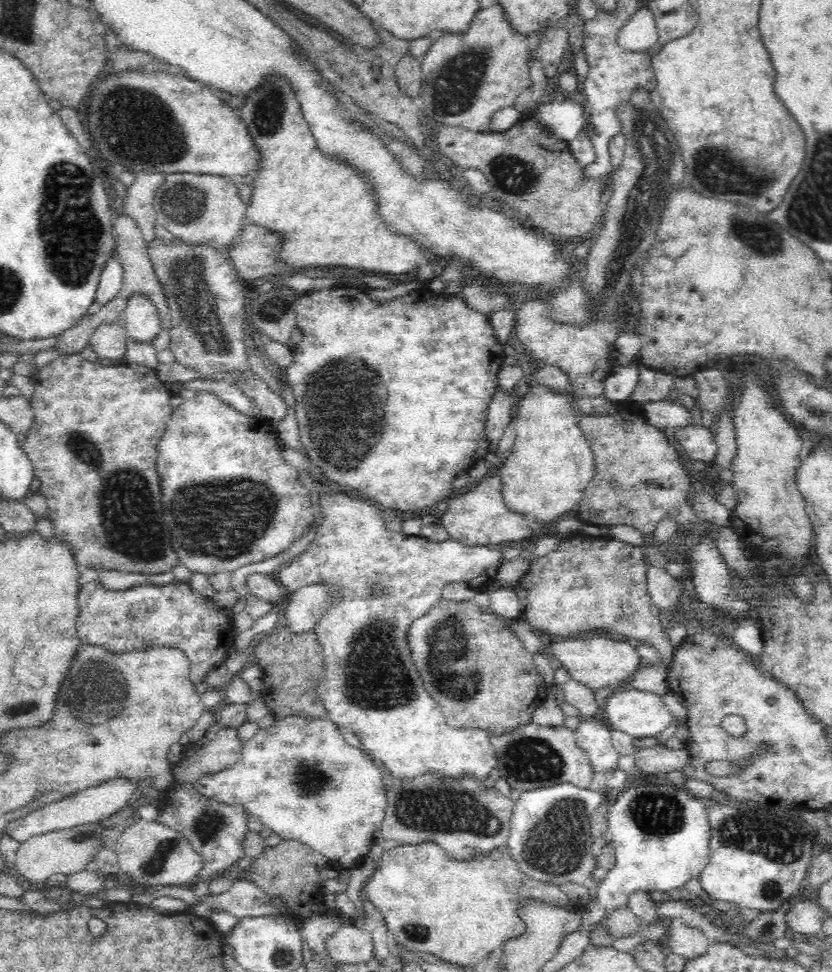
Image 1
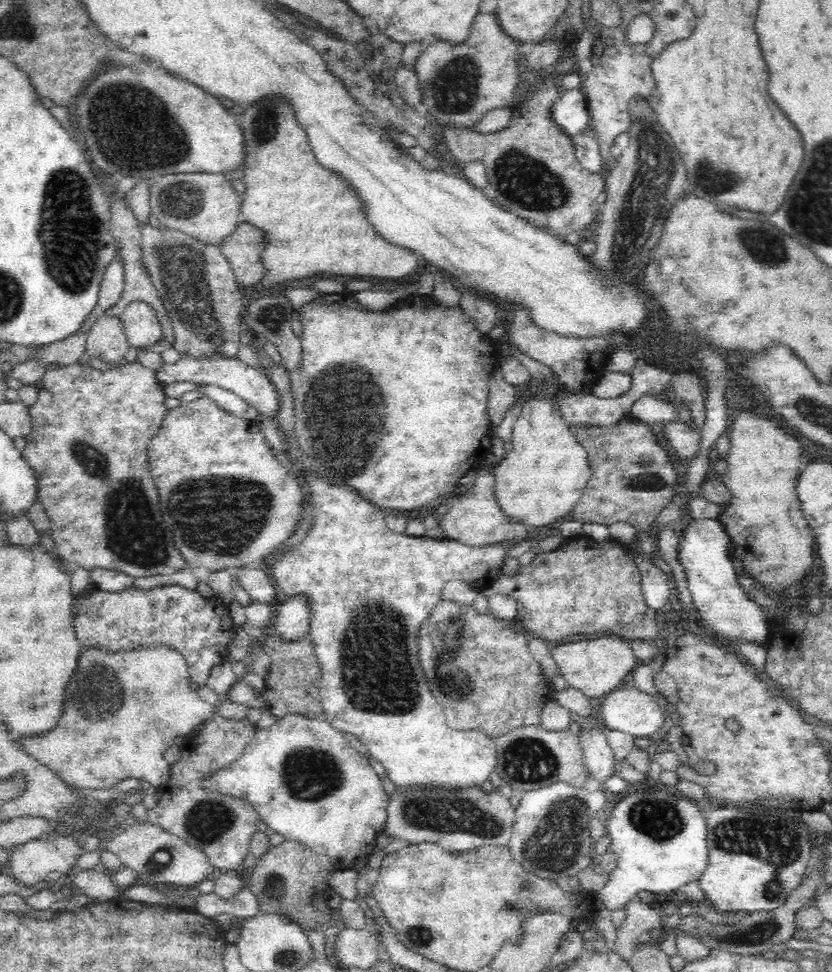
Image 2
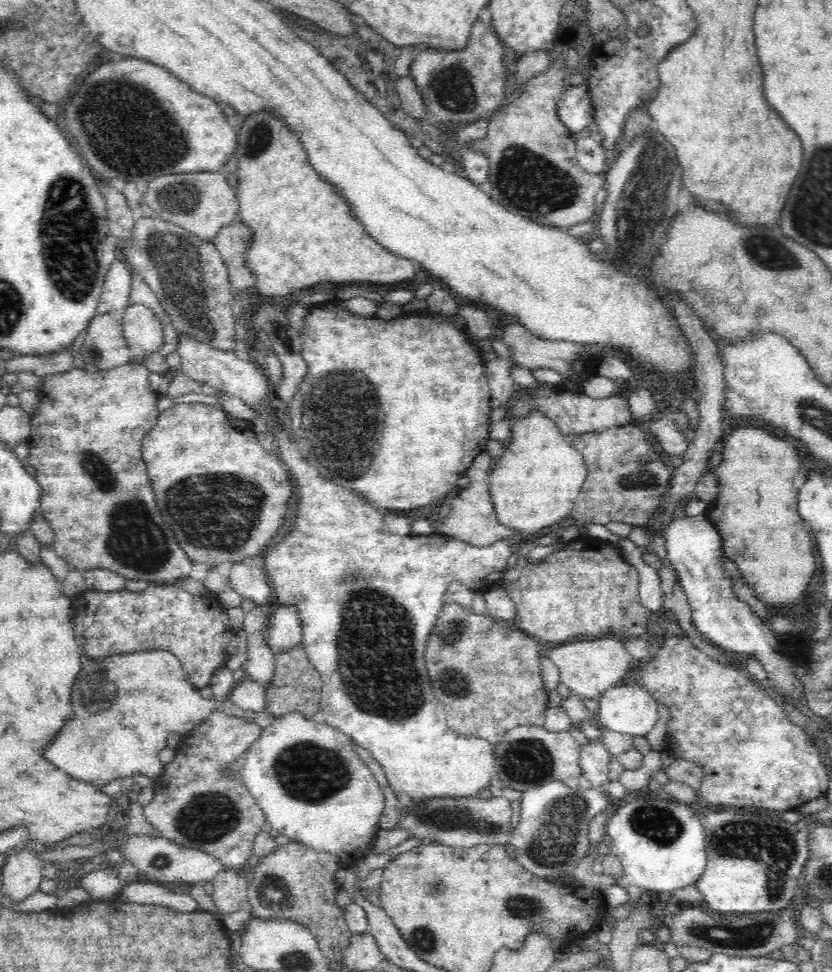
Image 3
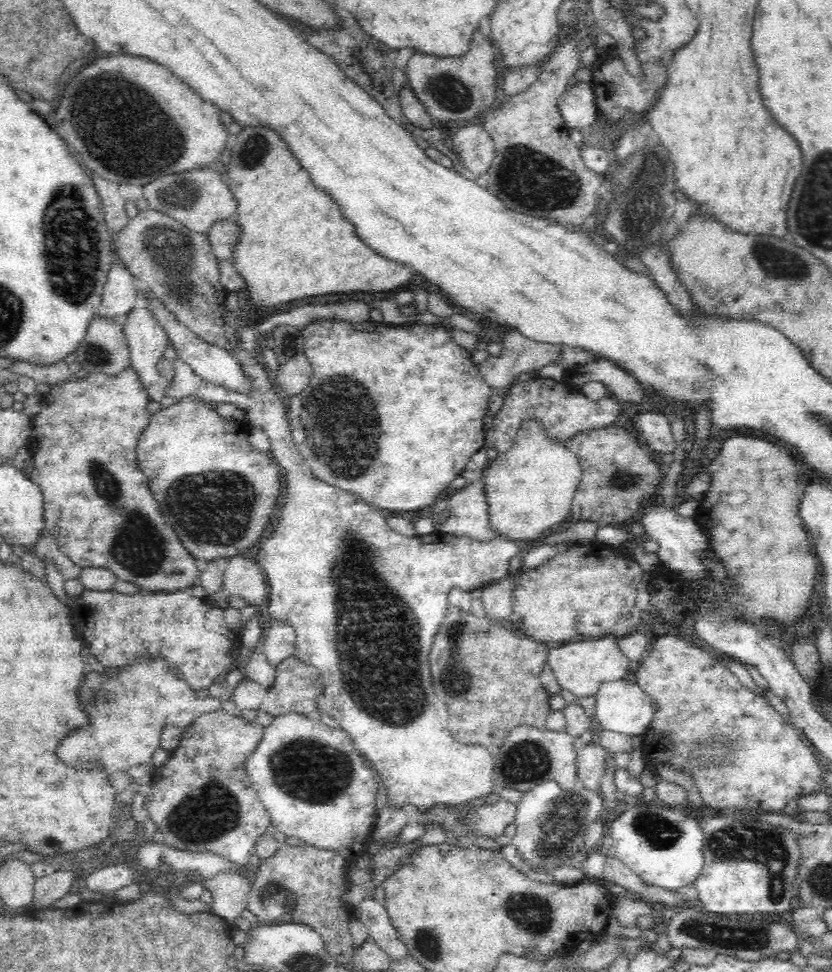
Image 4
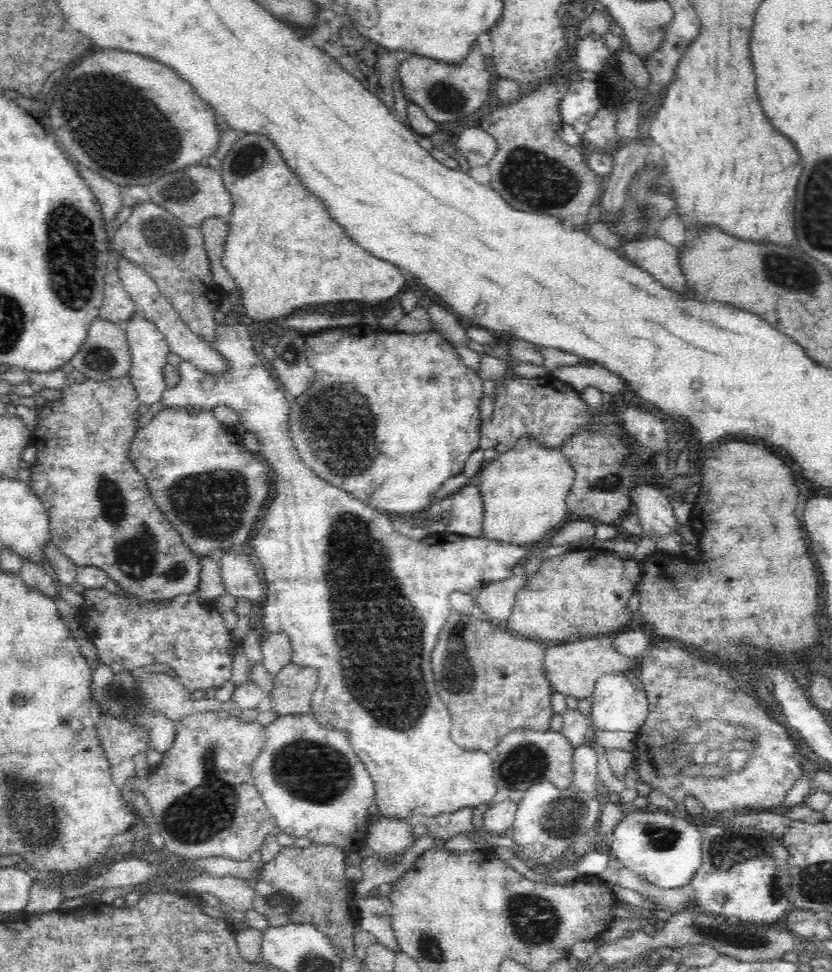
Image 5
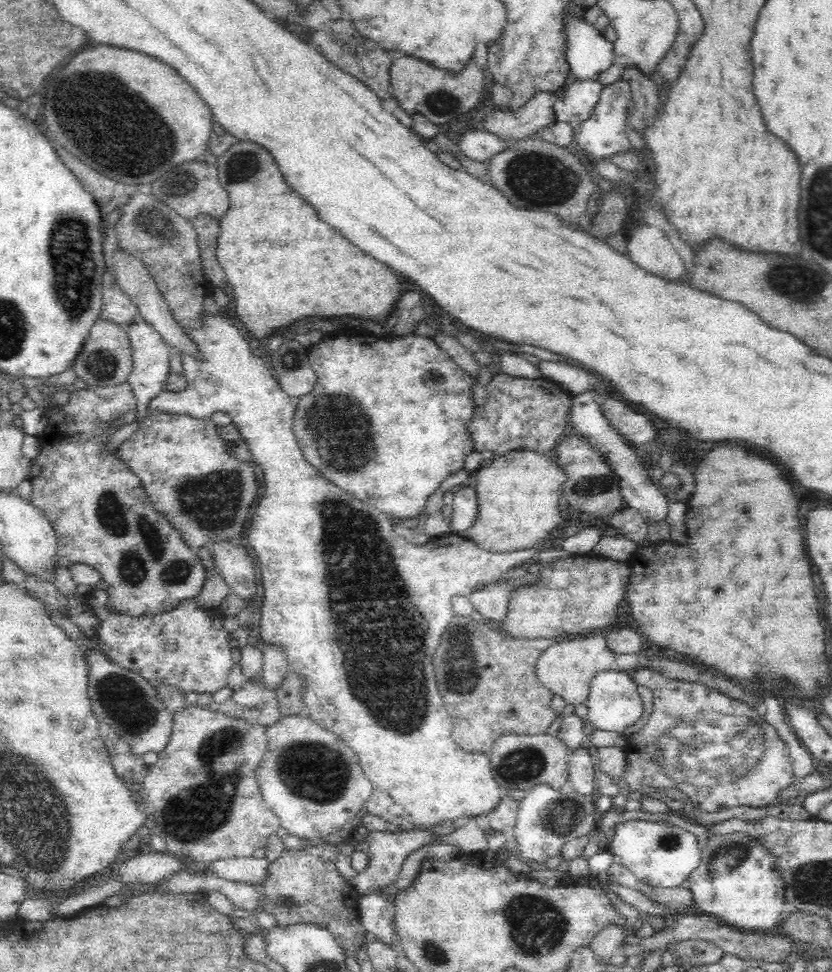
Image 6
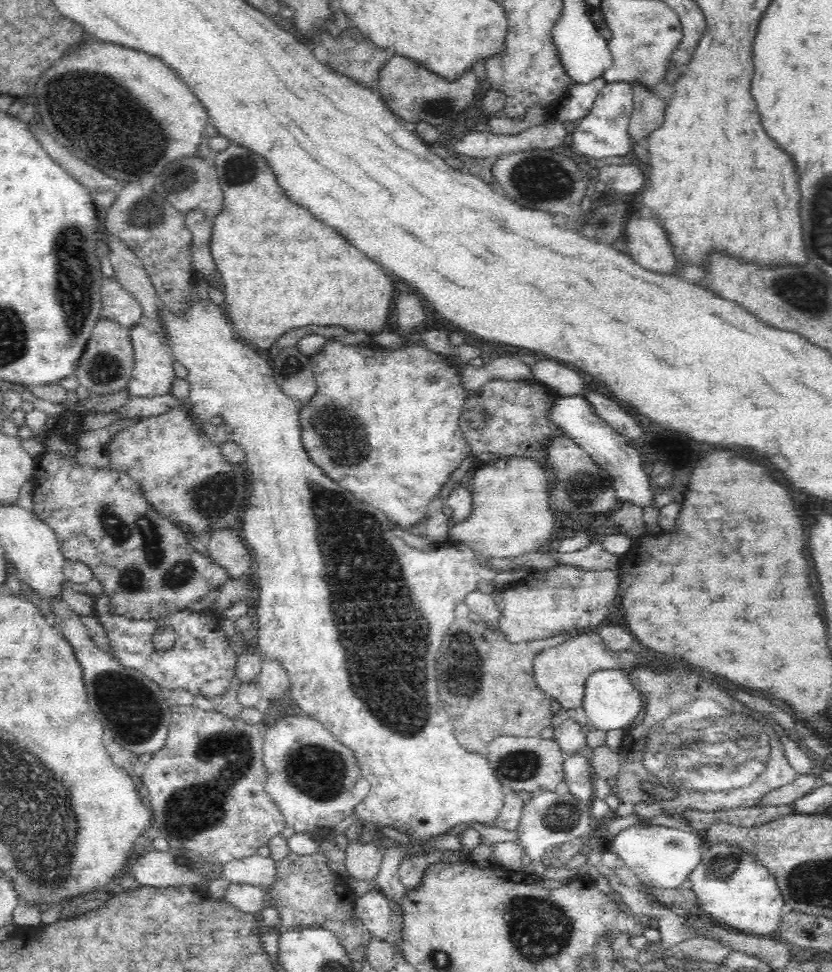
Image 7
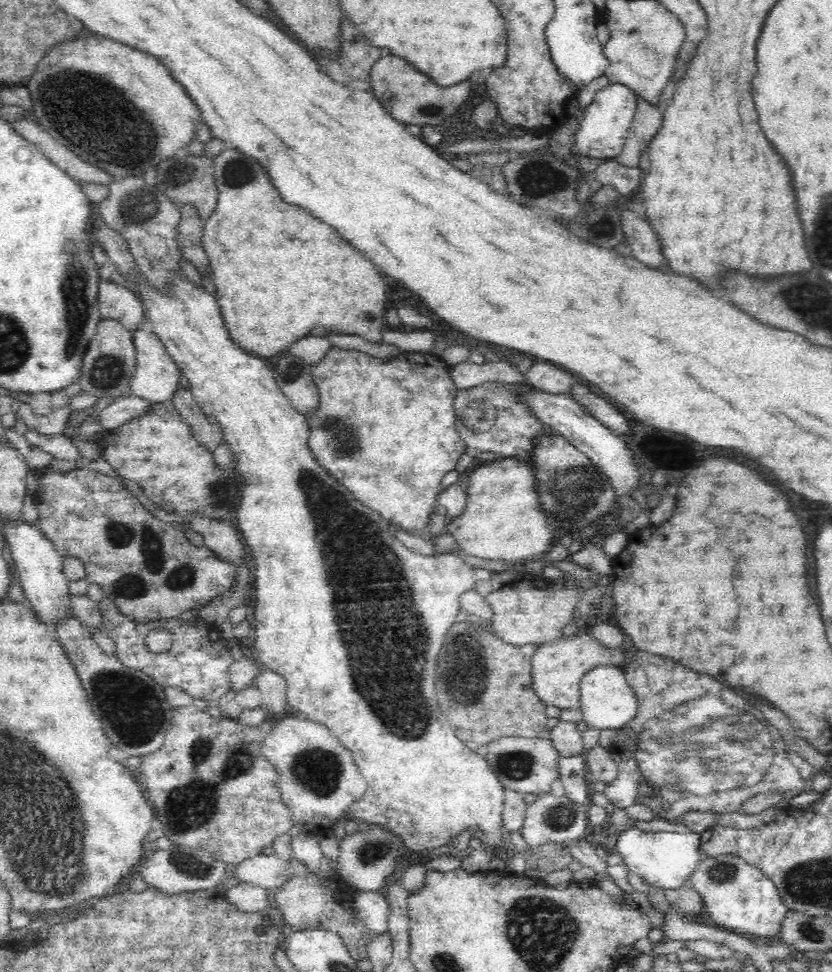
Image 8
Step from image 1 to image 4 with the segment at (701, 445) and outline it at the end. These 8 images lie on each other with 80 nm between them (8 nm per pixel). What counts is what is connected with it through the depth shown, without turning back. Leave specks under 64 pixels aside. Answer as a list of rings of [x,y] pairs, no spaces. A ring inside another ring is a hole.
[[[638,414],[634,418],[636,436],[648,449],[658,453],[673,454],[678,444],[674,440],[670,420],[664,414]]]

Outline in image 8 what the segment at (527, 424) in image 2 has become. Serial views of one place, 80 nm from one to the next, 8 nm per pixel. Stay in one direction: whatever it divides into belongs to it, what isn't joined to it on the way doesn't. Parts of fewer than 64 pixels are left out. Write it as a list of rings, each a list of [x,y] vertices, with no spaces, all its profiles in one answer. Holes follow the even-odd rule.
[[[499,457],[486,466],[474,469],[465,485],[466,510],[458,518],[448,521],[446,532],[454,536],[464,554],[476,558],[516,563],[527,562],[538,554],[546,554],[552,547],[554,536],[548,529],[548,519],[540,507],[538,492],[534,486],[537,486],[537,476],[527,458]]]

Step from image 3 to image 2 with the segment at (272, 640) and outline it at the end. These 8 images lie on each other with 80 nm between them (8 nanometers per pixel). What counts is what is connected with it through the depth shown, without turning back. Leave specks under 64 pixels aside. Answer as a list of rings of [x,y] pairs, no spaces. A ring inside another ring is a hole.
[[[304,593],[291,596],[275,607],[269,631],[276,632],[286,641],[296,641],[308,633],[310,626],[310,603]]]

